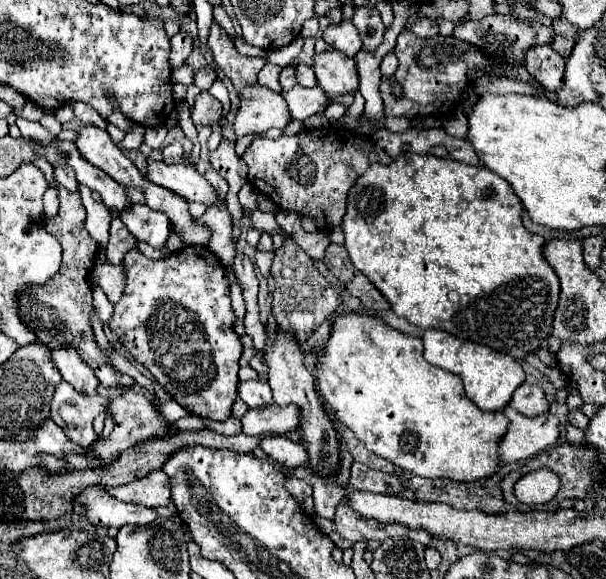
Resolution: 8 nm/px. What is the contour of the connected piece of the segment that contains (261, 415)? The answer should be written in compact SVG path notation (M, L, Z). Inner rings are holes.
M271 403L269 407L249 409L241 417L243 433L245 435L263 435L263 433L279 433L285 435L289 431L295 431L299 423L299 411L297 407L277 407Z

